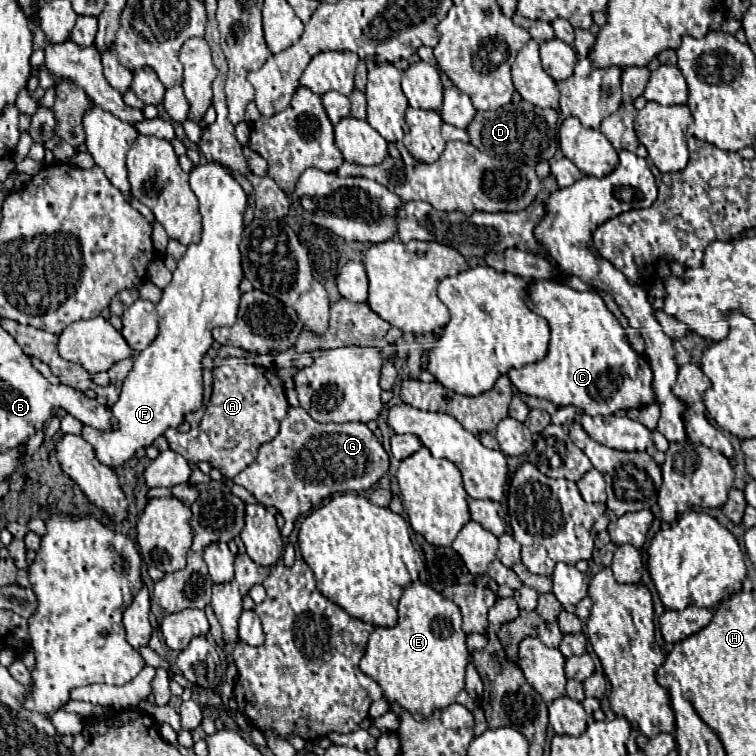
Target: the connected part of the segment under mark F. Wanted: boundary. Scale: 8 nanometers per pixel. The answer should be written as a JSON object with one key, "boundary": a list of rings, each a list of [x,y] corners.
{"boundary":[[[218,162],[196,166],[190,172],[190,188],[200,202],[202,240],[200,244],[188,246],[182,260],[178,260],[178,268],[174,270],[172,282],[162,290],[162,300],[156,306],[160,318],[160,332],[156,340],[134,358],[134,366],[122,384],[120,400],[112,406],[112,414],[120,426],[112,432],[100,432],[90,426],[84,426],[82,430],[82,438],[94,446],[96,458],[110,468],[130,460],[138,448],[150,446],[160,434],[164,434],[166,428],[170,426],[178,428],[184,422],[184,414],[198,410],[202,406],[202,358],[214,342],[210,332],[216,326],[232,326],[236,322],[240,304],[238,284],[244,278],[238,244],[244,230],[242,216],[246,208],[246,194],[240,188],[240,184],[226,172],[226,166]]]}

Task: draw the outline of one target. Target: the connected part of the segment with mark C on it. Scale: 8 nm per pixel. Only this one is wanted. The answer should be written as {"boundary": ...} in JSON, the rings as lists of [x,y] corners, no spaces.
{"boundary":[[[540,280],[528,282],[524,302],[548,322],[550,344],[548,354],[540,362],[508,370],[508,378],[520,392],[546,398],[556,406],[574,404],[592,416],[608,416],[616,410],[656,402],[650,364],[630,348],[624,328],[596,290],[578,292],[556,280]]]}

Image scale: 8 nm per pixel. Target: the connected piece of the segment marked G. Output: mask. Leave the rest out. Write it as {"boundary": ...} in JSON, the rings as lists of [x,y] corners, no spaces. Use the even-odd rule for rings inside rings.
{"boundary":[[[290,408],[278,436],[260,446],[258,458],[234,478],[234,484],[250,490],[258,504],[274,506],[286,520],[282,536],[288,538],[300,514],[308,514],[326,496],[336,492],[368,490],[388,472],[388,466],[386,450],[366,424],[320,424],[304,408]],[[304,454],[310,454],[310,458]]]}

